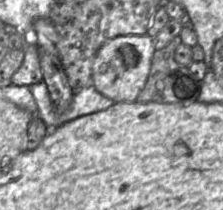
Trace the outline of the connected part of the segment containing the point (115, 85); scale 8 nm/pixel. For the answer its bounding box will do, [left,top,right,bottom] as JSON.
[92,35,153,102]

